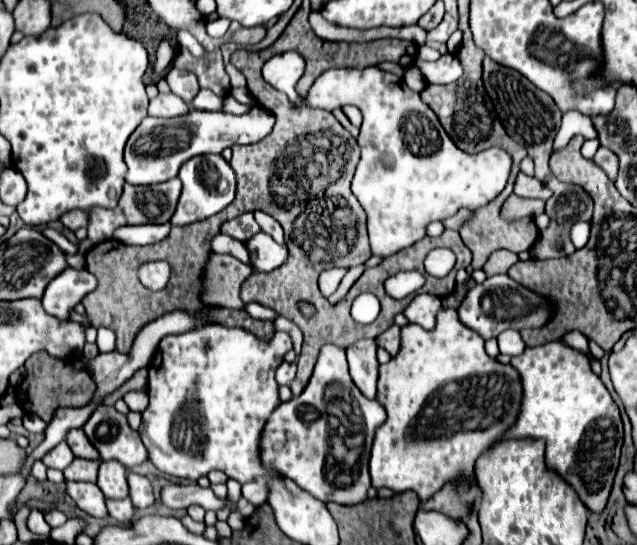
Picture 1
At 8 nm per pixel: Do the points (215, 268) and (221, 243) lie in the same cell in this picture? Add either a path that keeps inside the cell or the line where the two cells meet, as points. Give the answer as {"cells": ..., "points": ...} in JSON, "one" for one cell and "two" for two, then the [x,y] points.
{"cells":"two","points":[[211,252],[219,253],[221,255],[233,255],[233,257],[236,257],[237,259],[239,259],[239,261],[246,263],[251,268]]}

